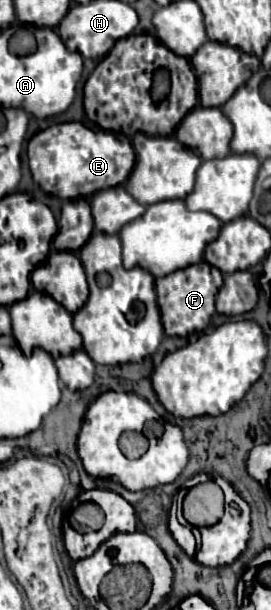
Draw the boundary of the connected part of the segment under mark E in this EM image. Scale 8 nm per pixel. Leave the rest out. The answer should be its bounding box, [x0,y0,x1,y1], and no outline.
[27,122,135,198]

